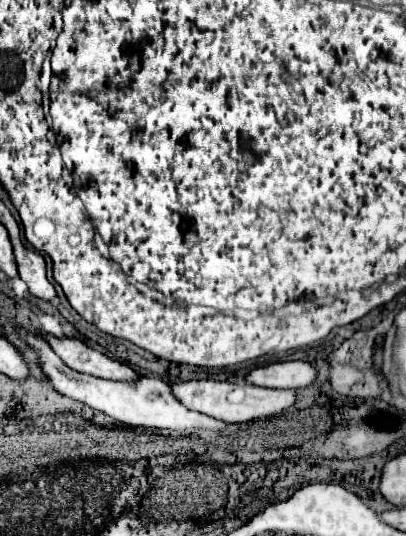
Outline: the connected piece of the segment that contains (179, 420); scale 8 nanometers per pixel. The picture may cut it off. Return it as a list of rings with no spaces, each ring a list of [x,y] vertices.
[[[23,334],[23,340],[31,346],[35,346],[39,350],[41,356],[41,364],[43,364],[43,372],[45,376],[51,380],[51,384],[55,386],[55,390],[59,390],[61,394],[83,402],[95,410],[105,412],[107,416],[113,416],[115,420],[129,424],[129,426],[147,426],[147,428],[159,428],[159,430],[173,430],[183,434],[185,430],[225,430],[229,426],[229,422],[223,420],[215,420],[211,416],[205,416],[201,412],[193,412],[187,406],[183,406],[171,386],[159,378],[149,378],[143,376],[141,382],[135,384],[127,384],[127,382],[109,382],[109,380],[101,380],[101,378],[93,378],[89,374],[81,374],[77,370],[71,370],[67,364],[61,362],[61,358],[57,358],[57,354],[51,350],[51,346],[47,342],[43,342],[41,338],[35,338],[31,334]]]

